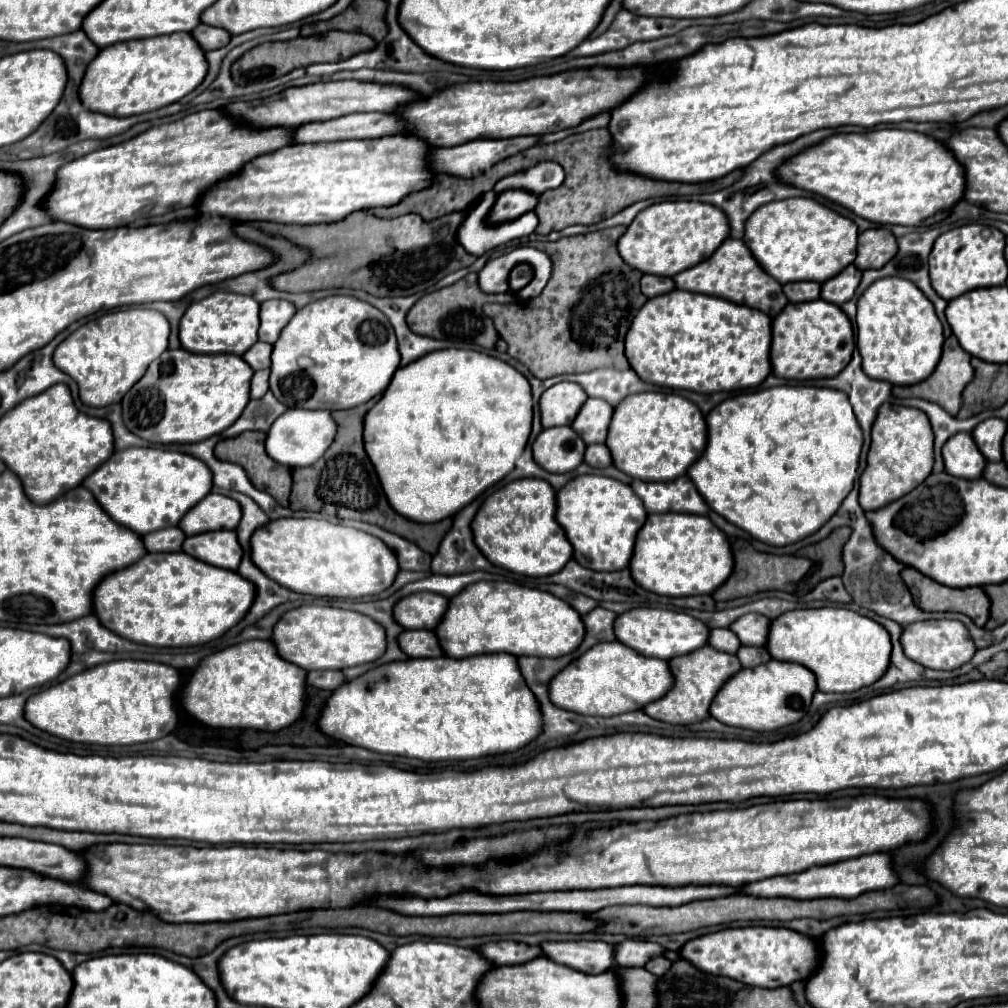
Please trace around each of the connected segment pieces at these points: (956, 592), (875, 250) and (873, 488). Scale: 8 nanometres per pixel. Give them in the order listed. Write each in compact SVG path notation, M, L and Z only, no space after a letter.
M905 568L905 584L909 586L913 600L929 612L961 612L967 614L977 626L985 626L989 620L991 600L983 588L949 588L943 586L915 568Z
M871 228L859 234L857 238L857 258L855 266L859 270L869 270L869 268L881 268L885 262L893 258L897 252L897 242L895 236L885 230L885 228Z
M885 404L871 432L867 468L859 480L859 504L865 512L879 510L909 494L933 472L933 428L925 412L907 406Z

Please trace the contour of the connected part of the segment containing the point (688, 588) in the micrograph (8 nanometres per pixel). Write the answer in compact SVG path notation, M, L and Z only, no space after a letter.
M649 514L637 534L629 570L643 590L661 596L713 594L733 572L733 552L725 532L707 516Z

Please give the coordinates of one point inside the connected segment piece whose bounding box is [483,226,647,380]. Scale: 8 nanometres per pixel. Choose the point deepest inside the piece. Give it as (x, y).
(583, 314)

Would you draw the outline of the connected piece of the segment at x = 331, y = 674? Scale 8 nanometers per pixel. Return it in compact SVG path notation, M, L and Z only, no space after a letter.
M313 670L309 672L309 686L317 686L321 690L337 690L345 682L341 670Z

